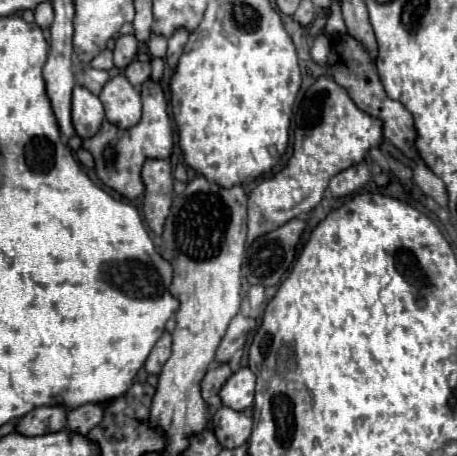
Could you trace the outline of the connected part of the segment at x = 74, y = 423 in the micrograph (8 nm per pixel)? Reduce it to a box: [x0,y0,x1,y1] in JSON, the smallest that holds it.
[67,402,107,434]

